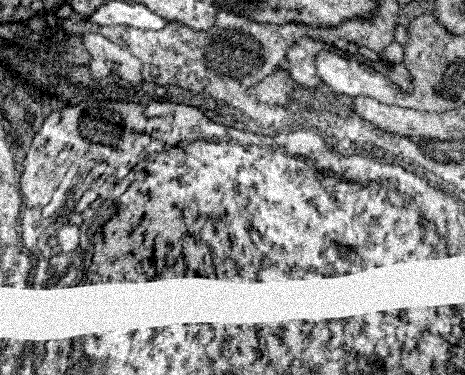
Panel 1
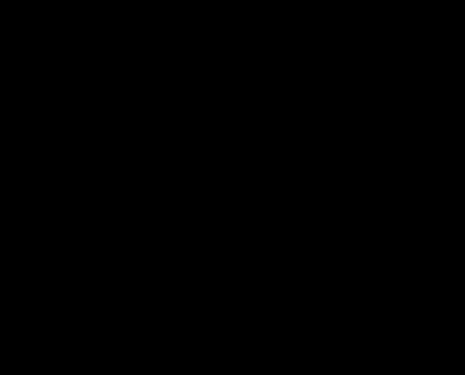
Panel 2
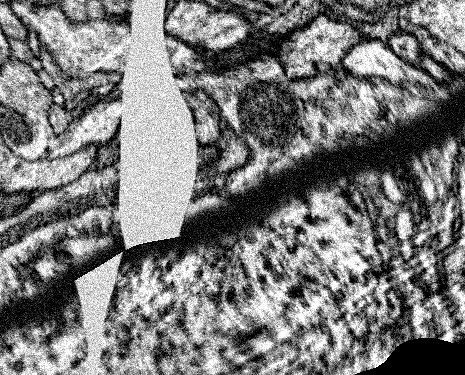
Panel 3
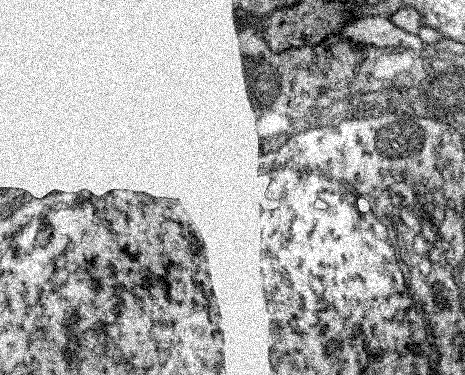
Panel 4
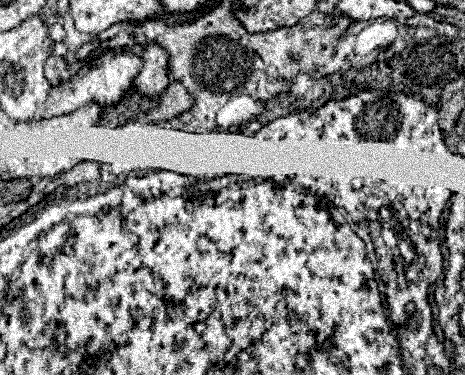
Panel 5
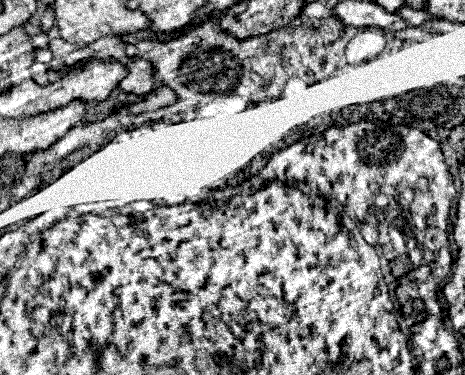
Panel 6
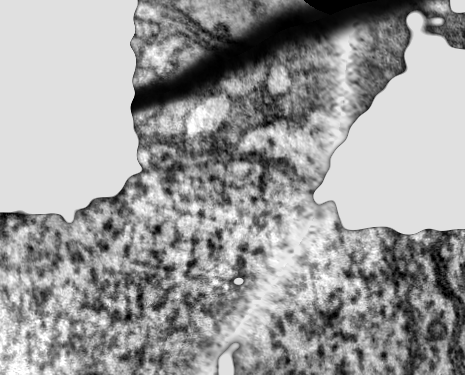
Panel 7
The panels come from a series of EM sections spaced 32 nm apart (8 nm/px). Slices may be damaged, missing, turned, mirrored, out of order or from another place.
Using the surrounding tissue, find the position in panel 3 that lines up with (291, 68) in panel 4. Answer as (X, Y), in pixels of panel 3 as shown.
(306, 100)

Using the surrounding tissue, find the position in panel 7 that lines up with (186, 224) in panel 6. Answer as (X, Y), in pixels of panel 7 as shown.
(165, 198)

